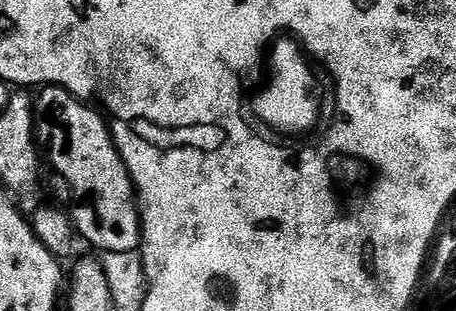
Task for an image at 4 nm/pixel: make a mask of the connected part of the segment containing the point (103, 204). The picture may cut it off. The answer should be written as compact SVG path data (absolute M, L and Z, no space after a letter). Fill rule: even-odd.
M48 85L40 93L34 99L38 139L43 146L44 143L48 146L47 162L48 159L52 162L53 169L72 190L70 214L75 234L84 239L89 248L97 247L100 253L139 252L140 213L136 188L112 139L109 120L95 106L77 99L62 87Z

